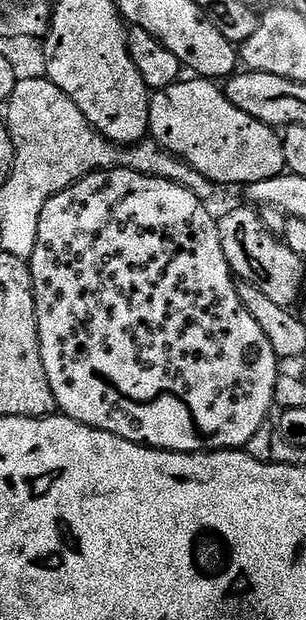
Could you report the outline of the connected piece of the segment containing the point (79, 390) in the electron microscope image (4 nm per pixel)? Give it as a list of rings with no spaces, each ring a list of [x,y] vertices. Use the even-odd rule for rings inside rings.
[[[104,168],[101,172],[91,172],[85,178],[75,180],[73,186],[61,190],[61,194],[53,194],[49,202],[41,210],[41,218],[37,222],[37,246],[30,258],[31,277],[33,278],[33,294],[35,295],[35,309],[37,310],[37,334],[41,346],[41,362],[45,362],[45,378],[49,378],[49,386],[53,390],[55,407],[62,415],[70,420],[76,420],[78,424],[84,424],[90,428],[96,428],[102,432],[113,434],[117,438],[125,438],[134,444],[143,444],[147,448],[160,448],[162,452],[225,452],[228,450],[243,450],[247,443],[258,434],[267,420],[267,415],[275,408],[275,387],[277,378],[281,375],[281,361],[275,355],[273,346],[269,346],[269,338],[261,331],[261,326],[253,319],[249,310],[245,310],[245,302],[239,297],[239,284],[231,271],[229,262],[225,258],[225,250],[221,250],[221,234],[219,233],[219,221],[213,215],[204,201],[197,198],[185,186],[177,182],[169,182],[165,178],[146,176],[140,172],[134,172],[132,168]]]

